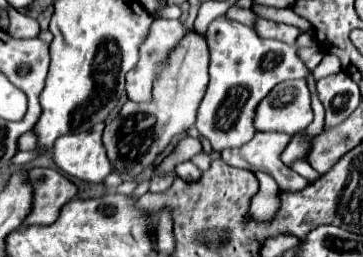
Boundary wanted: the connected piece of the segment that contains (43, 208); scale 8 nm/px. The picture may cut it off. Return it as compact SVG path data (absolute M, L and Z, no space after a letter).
M34 167L28 171L30 187L34 187L34 211L22 225L50 225L56 221L62 205L74 199L76 185L54 169Z

